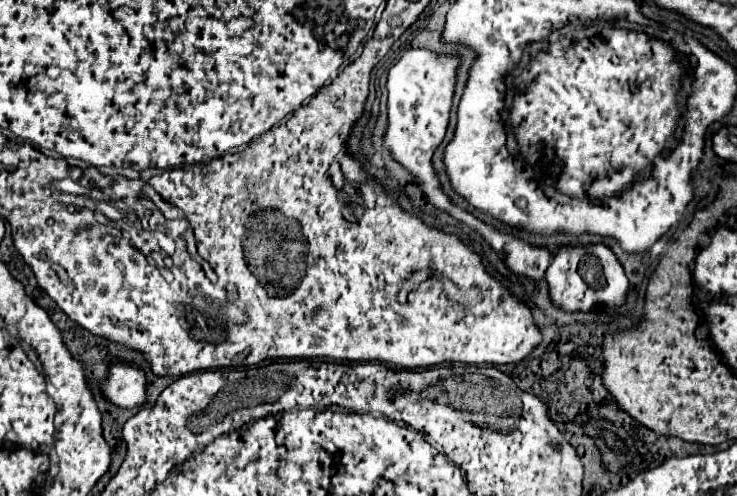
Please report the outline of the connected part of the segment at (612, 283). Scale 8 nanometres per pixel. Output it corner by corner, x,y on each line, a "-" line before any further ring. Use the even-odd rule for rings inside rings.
604,244
584,248
560,248
546,270
546,282
550,288
550,302
568,314
590,314
596,304
622,308
630,290
630,282
624,274
624,268
620,266
612,250

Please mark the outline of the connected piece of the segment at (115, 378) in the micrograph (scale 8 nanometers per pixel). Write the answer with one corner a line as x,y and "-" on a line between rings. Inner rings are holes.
116,362
110,368
108,380
102,386
110,402
120,408
134,408
146,400
146,378
144,372
128,362

